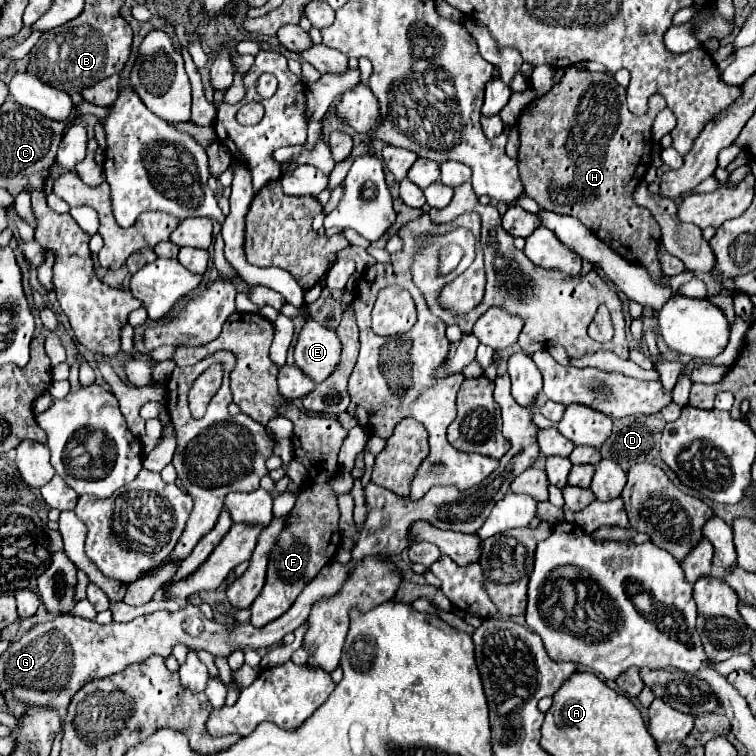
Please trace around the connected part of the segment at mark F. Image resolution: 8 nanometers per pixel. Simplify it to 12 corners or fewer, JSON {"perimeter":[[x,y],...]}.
{"perimeter":[[292,402],[296,490],[250,606],[256,628],[282,616],[340,548],[338,450],[348,430]]}

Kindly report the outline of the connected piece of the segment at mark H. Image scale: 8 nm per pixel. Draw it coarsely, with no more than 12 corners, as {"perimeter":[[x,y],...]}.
{"perimeter":[[566,68],[518,120],[526,194],[656,284],[660,226],[632,194],[654,94]]}

